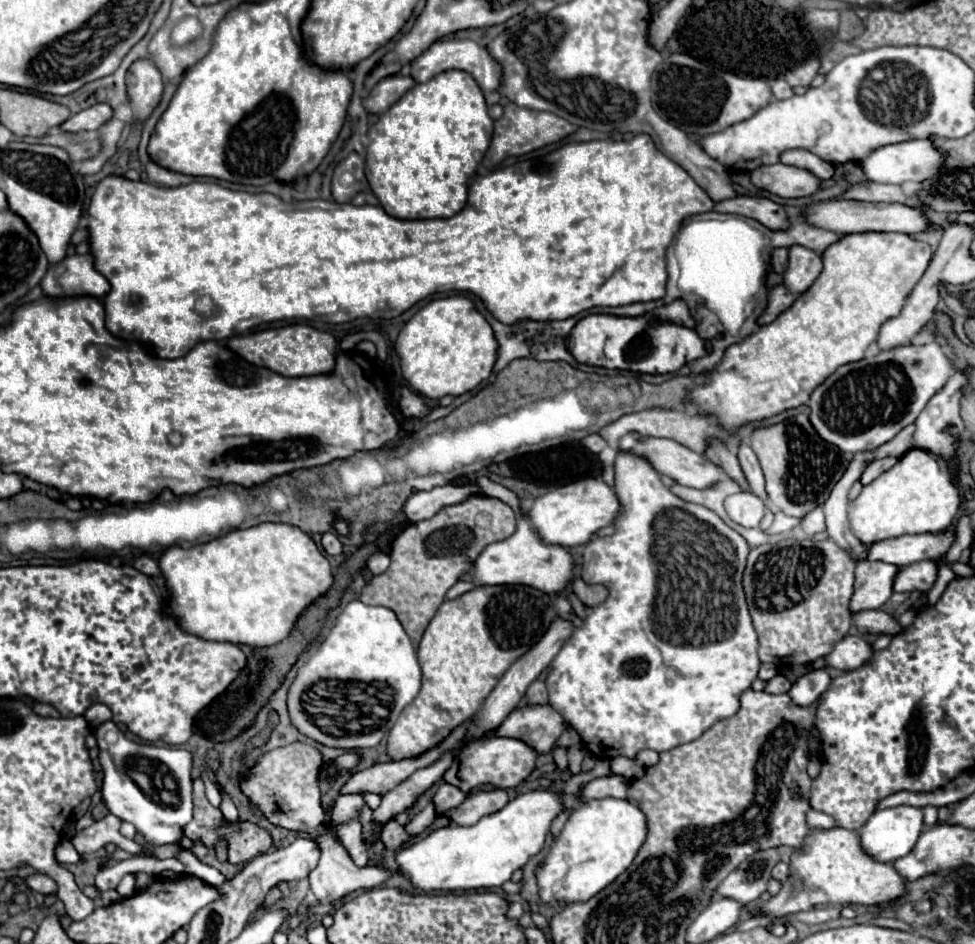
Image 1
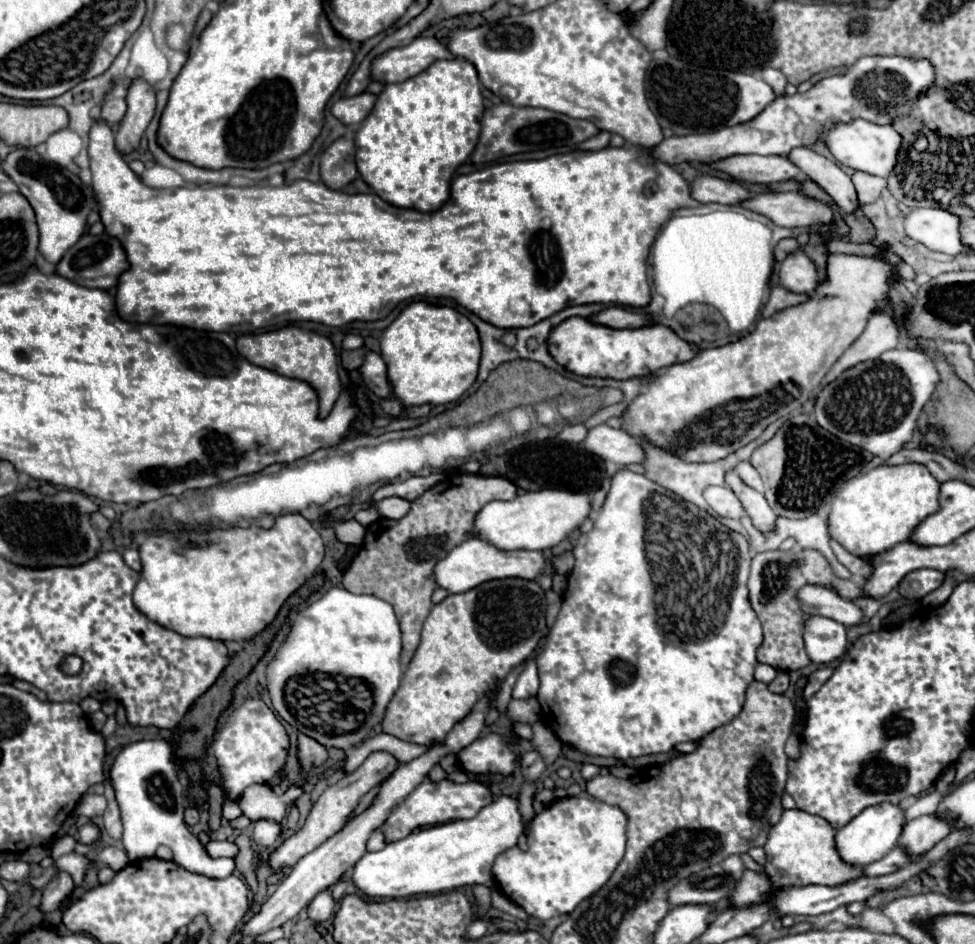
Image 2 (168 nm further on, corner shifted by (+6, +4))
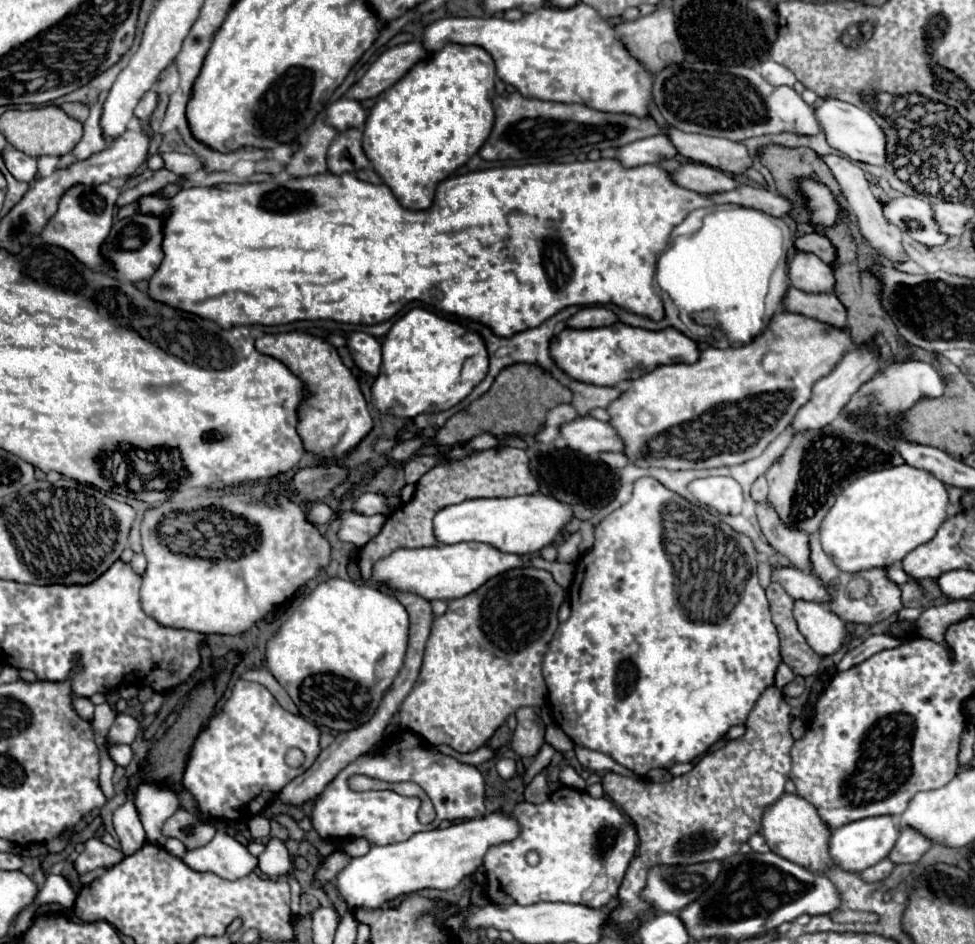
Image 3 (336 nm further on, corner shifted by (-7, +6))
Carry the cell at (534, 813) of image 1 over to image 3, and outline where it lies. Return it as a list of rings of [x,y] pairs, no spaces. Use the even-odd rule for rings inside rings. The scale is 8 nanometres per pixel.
[[[493,812],[485,818],[475,818],[449,828],[417,832],[409,840],[389,846],[373,846],[365,856],[353,858],[333,880],[339,896],[347,908],[377,910],[385,902],[411,894],[423,888],[449,890],[455,888],[463,876],[471,876],[481,864],[489,846],[509,842],[519,834],[519,824],[503,812]]]

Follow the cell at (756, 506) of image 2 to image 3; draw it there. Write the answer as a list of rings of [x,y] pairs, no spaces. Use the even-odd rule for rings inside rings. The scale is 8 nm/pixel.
[[[767,502],[757,504],[757,518],[767,542],[795,568],[803,570],[805,574],[813,574],[813,564],[809,558],[809,536],[801,530],[785,526]]]

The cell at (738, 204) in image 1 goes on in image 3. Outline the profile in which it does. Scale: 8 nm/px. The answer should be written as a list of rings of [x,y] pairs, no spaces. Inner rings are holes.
[[[685,162],[677,170],[669,172],[669,176],[681,188],[689,188],[699,194],[713,194],[737,188],[737,182],[731,176],[699,162]]]

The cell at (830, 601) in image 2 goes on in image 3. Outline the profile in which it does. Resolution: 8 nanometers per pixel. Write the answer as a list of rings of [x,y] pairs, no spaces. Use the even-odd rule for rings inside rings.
[[[771,566],[771,580],[781,584],[791,598],[811,600],[819,604],[829,602],[829,592],[817,576],[807,576],[791,566]]]

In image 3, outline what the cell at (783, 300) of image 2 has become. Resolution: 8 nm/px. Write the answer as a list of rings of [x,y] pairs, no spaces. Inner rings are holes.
[[[789,288],[783,298],[783,308],[787,312],[803,314],[817,322],[825,322],[839,330],[847,330],[847,310],[841,300],[831,294],[807,294],[797,288]]]

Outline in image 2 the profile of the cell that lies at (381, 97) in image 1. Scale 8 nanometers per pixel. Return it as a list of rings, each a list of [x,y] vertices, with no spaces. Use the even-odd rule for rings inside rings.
[[[362,92],[358,96],[350,96],[350,98],[340,98],[332,106],[332,114],[348,126],[362,124],[364,116],[368,116],[374,102],[376,102],[376,94],[370,94],[370,92]]]

